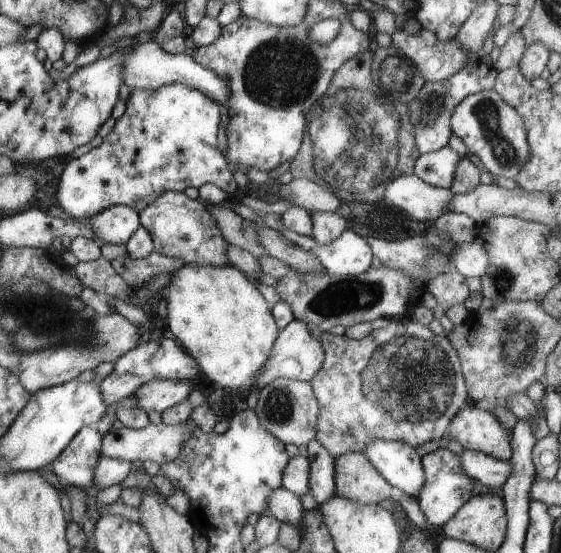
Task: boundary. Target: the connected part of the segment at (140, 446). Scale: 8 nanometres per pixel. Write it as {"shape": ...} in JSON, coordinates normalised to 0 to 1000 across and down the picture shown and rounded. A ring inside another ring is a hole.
{"shape":[[[330,758],[316,769],[298,769],[287,763],[283,769],[266,767],[258,776],[230,776],[214,767],[207,767],[196,776],[191,787],[184,788],[182,797],[182,823],[187,826],[209,826],[209,830],[223,830],[223,834],[251,835],[276,834],[283,841],[294,841],[294,837],[305,837],[316,830],[330,794],[340,787],[348,765],[344,758]]]}

